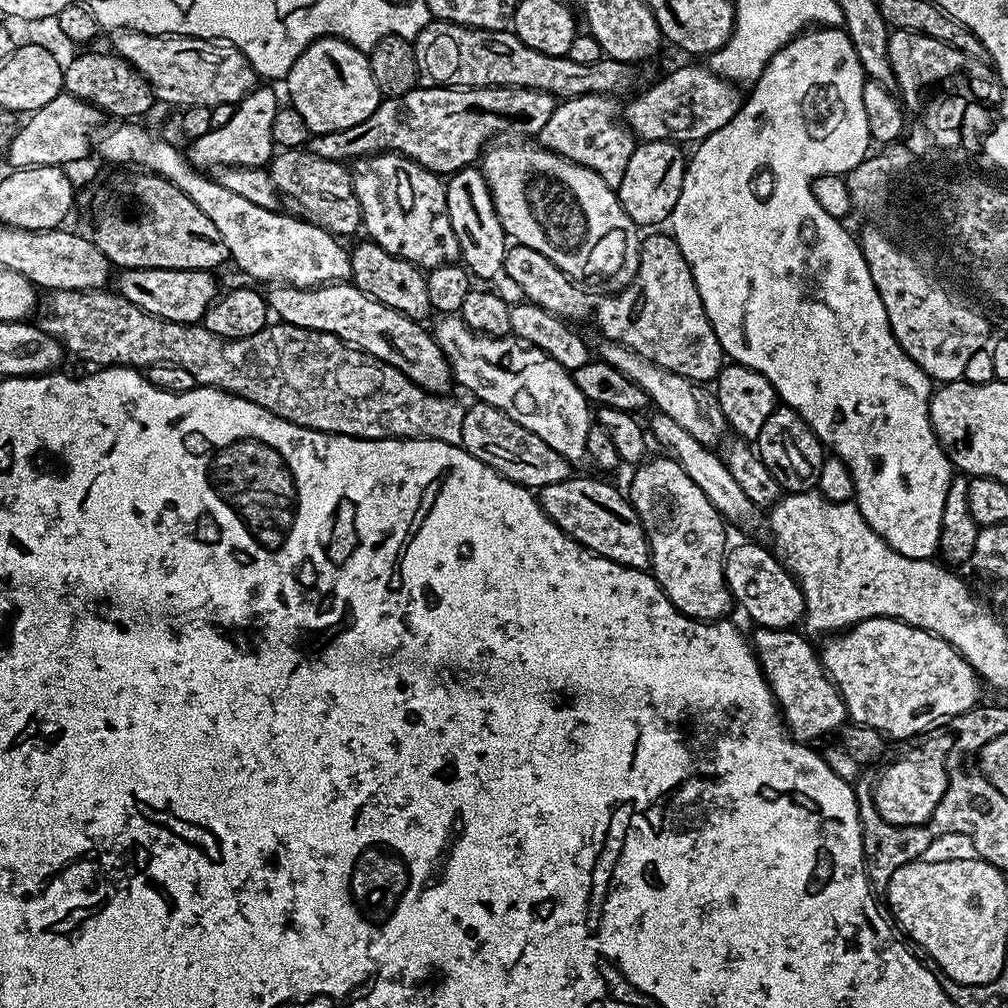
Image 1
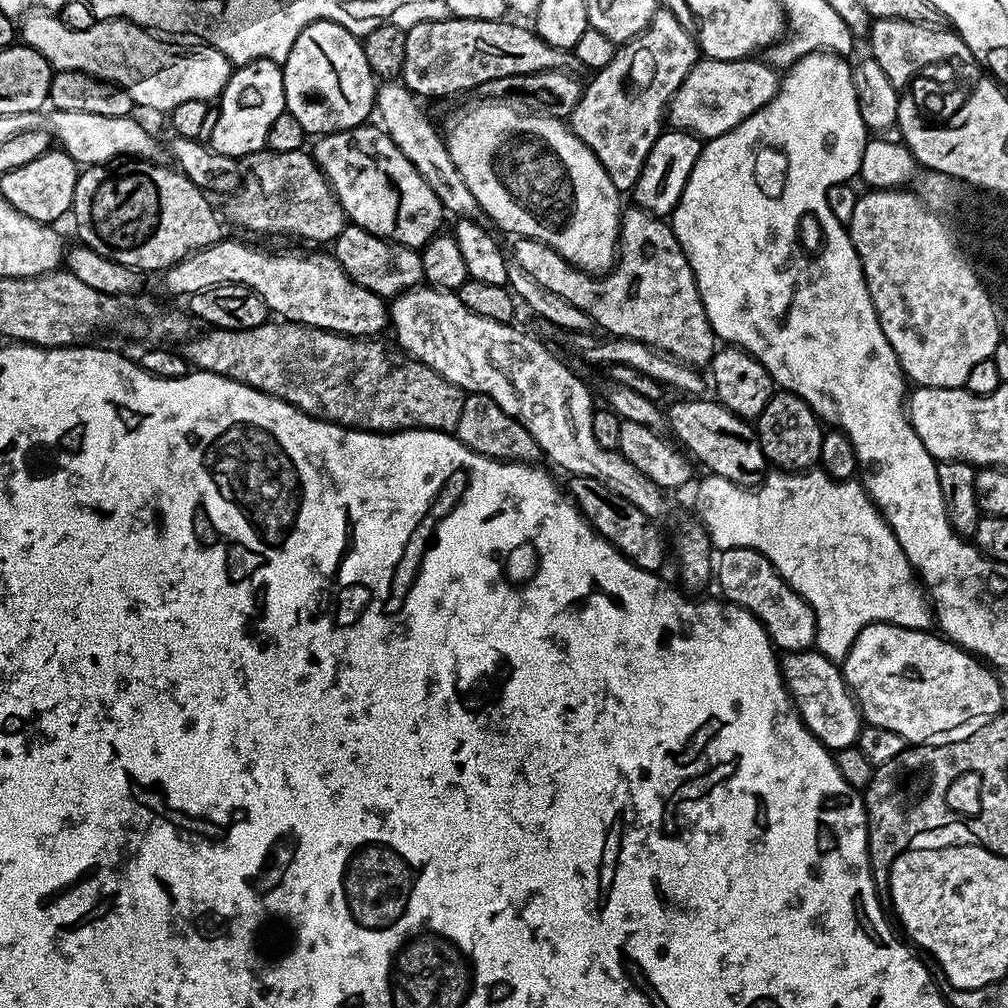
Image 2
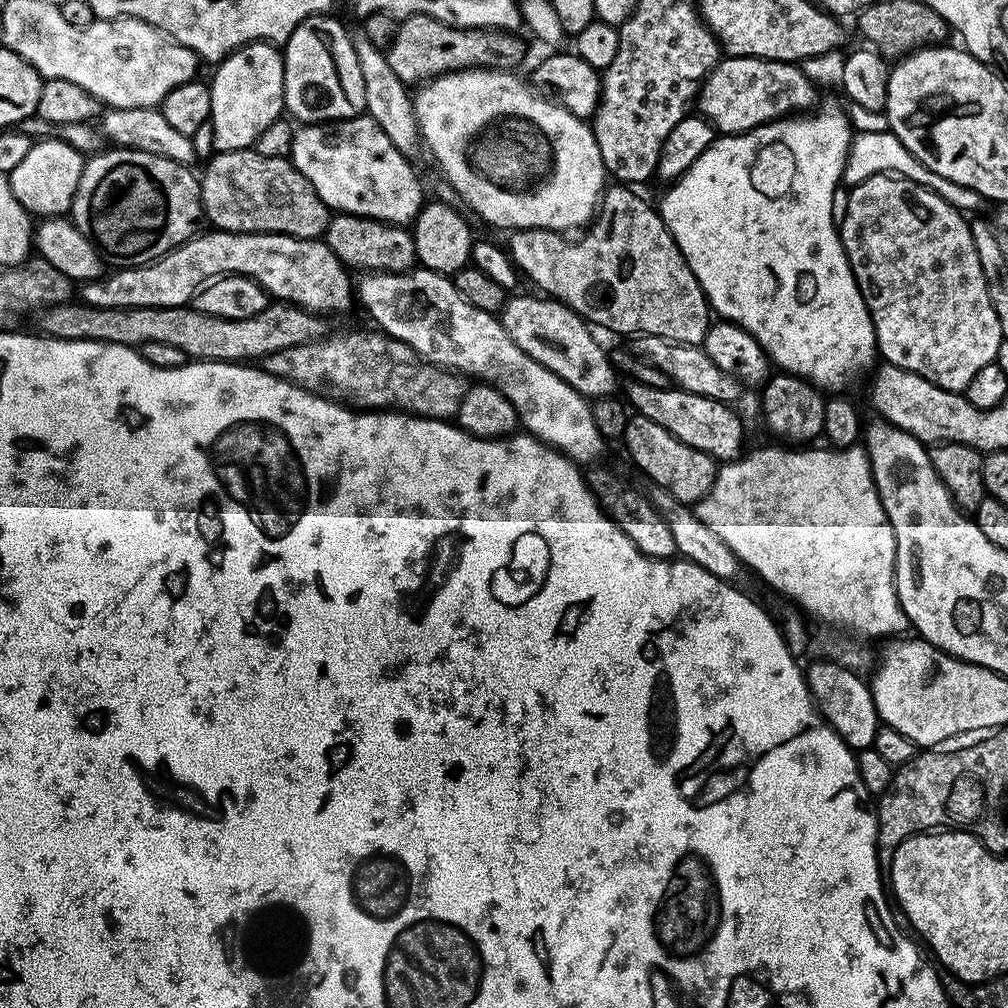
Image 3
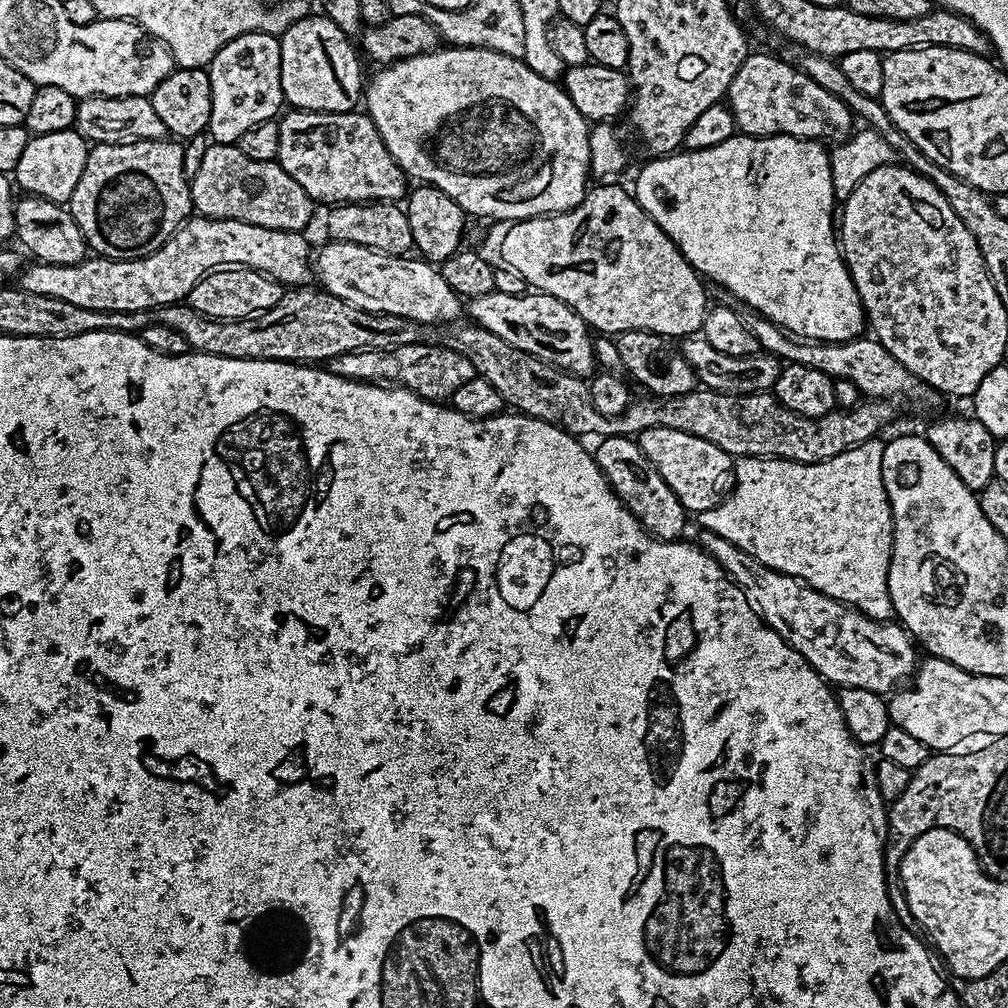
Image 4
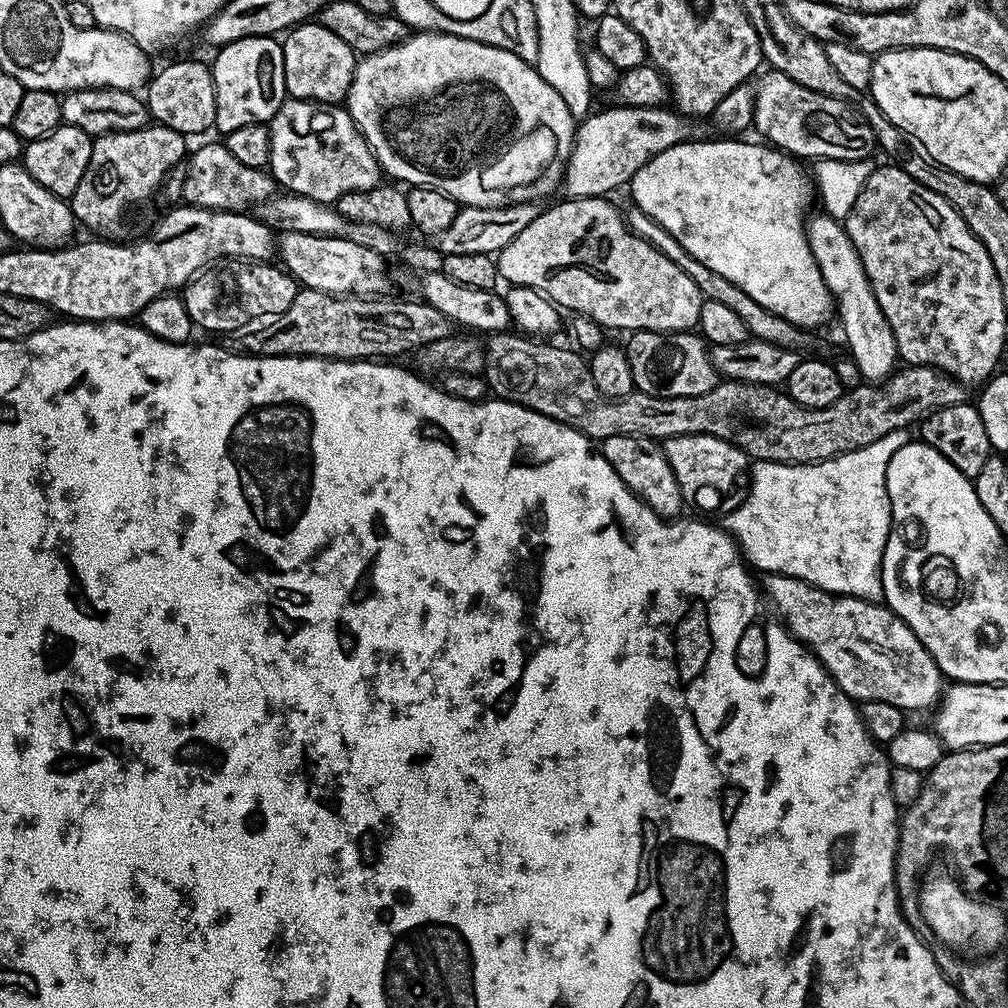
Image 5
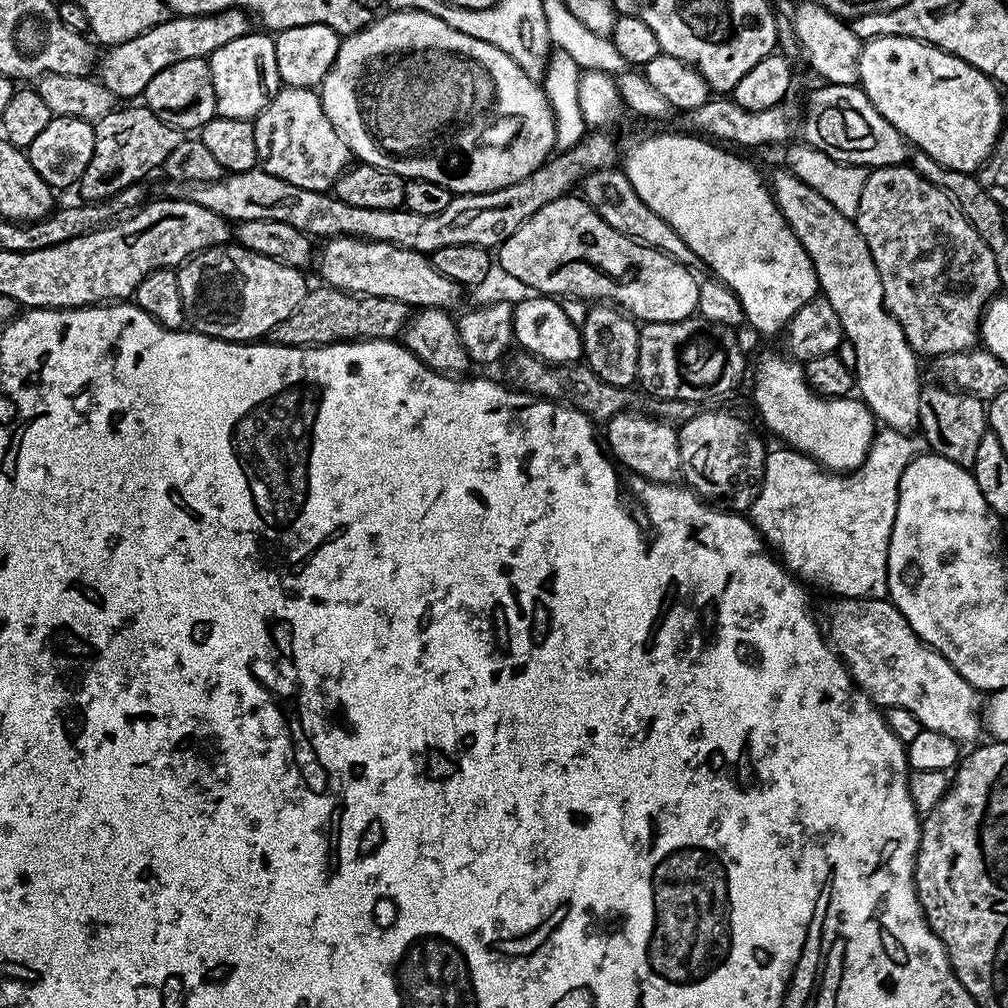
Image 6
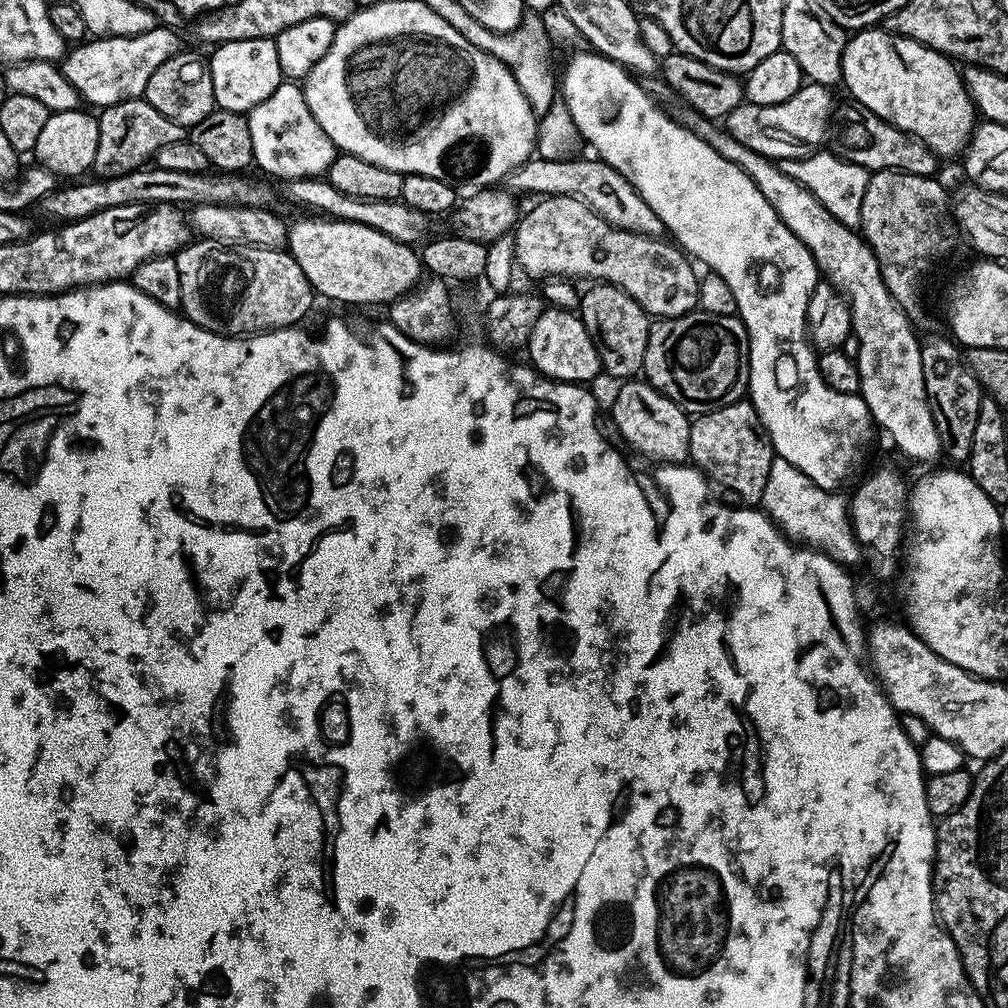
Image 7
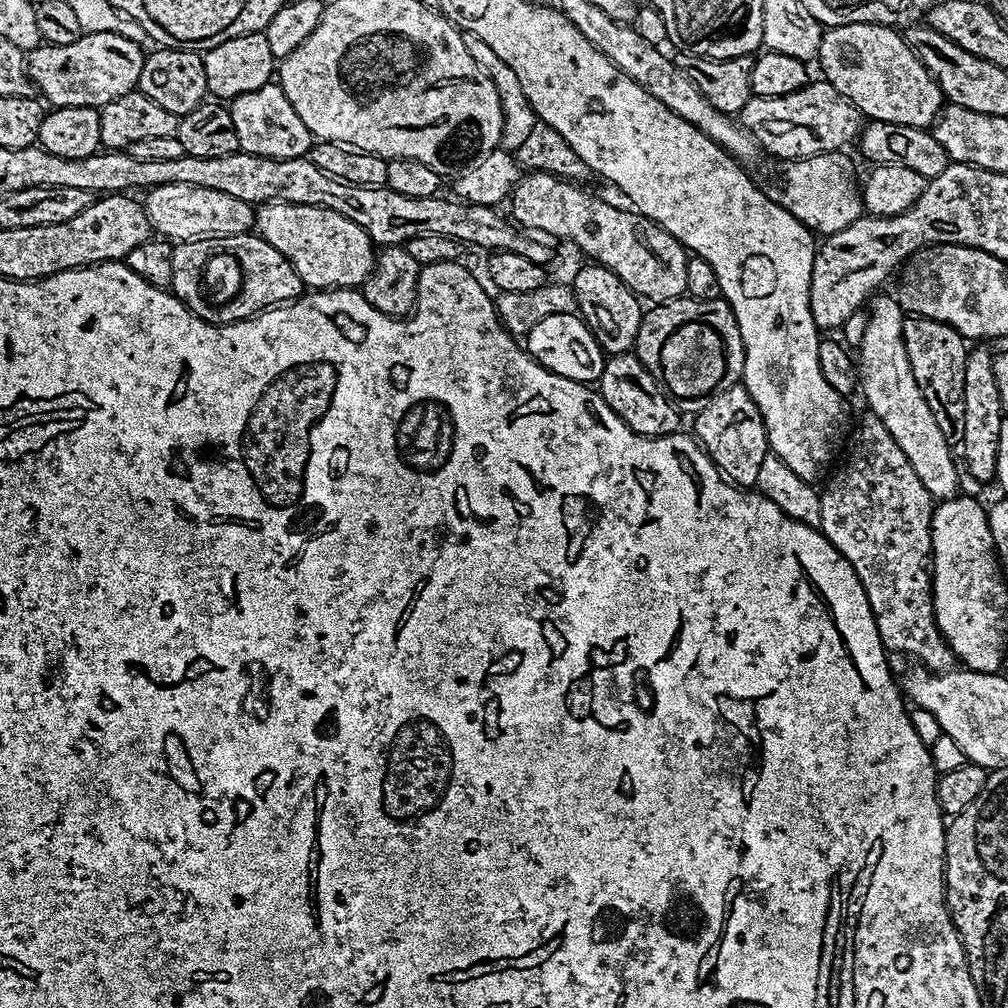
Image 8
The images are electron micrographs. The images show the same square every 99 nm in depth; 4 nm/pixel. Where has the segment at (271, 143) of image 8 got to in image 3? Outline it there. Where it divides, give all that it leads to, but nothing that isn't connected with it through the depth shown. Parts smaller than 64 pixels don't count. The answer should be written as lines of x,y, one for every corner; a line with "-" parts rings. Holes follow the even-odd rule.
367,114
351,116
349,120
334,120
323,124
304,124
292,133
292,165
314,186
318,198
336,214
365,216
371,220
383,220
385,224
408,226
415,221
416,215
426,203
424,188
412,169
413,161
386,138
386,130
374,122

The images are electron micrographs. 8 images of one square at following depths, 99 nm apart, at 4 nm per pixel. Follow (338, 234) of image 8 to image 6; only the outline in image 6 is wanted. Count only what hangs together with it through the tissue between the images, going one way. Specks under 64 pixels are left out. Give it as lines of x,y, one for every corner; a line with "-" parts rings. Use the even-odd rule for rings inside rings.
353,236
329,239
324,249
319,249
320,276
329,288
350,292
354,296
394,298
398,302
422,308
455,309
460,300
461,285
455,284
438,270
425,253
399,248
386,242
355,240

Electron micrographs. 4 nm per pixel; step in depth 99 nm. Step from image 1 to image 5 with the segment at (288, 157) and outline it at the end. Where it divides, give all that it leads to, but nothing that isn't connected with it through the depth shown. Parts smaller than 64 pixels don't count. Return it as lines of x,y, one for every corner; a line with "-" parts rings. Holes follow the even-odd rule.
223,143
204,144
187,157
183,203
193,208
215,208
218,212
239,212
262,203
273,195
274,181
263,168
242,166

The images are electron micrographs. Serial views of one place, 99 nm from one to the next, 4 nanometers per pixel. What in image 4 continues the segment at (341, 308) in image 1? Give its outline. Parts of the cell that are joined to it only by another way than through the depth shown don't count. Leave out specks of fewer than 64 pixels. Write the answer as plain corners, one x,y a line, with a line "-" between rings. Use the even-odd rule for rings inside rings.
197,215
195,218
189,218
180,225
178,231
174,233
169,240
160,247
158,251
149,256
143,256
137,260
106,260
103,258
85,258
80,264
71,264
70,266
58,266
57,264
33,263
33,268
28,273
25,271
19,277
19,287
30,290
30,294
46,294
54,298
62,298
62,302
74,302
74,306
86,306
86,310
102,310
103,312
146,312
154,308
159,308
161,304
181,303
188,295
190,290
203,276
209,272
217,271
229,266
239,266
241,268
253,268
255,272
261,272
263,276
268,276
271,280
276,280
282,286
304,286
309,283
308,279
313,279
314,268
310,263
310,252
308,256
308,240
304,232
287,232
286,230
270,230
266,226
254,226
250,222
238,222
237,220
211,220
209,216

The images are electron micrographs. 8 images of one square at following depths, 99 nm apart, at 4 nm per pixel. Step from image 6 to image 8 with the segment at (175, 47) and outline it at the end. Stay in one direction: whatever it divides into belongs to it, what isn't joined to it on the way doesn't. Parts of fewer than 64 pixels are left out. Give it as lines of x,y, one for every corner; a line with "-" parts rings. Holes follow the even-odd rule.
85,32
78,38
78,42
70,42
70,46
41,43
40,47
31,49
26,56
28,79
39,93
41,90
45,96
43,99
49,105
58,108
86,106
99,110
139,85
145,55
145,49
141,45
135,44
130,38
122,38
116,32

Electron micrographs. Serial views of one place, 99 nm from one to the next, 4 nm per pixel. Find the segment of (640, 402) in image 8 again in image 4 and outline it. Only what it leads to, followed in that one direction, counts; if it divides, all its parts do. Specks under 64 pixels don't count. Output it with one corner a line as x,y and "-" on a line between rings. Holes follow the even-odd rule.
606,436
597,444
600,445
594,448
596,465
630,514
634,514
634,518
638,518
641,526
656,540
681,539
690,520
689,513
684,511
682,502
678,502
678,494
662,482
662,474
658,474
646,454
642,454
639,443
631,436

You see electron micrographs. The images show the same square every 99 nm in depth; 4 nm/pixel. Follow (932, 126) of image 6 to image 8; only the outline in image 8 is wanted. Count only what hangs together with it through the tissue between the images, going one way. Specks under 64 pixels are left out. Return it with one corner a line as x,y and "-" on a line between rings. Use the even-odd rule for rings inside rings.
843,24
837,28
828,28
820,43
818,64
824,67
823,79
832,84
834,90
846,97
869,121
885,120
888,124
928,128
941,115
942,93
924,63
896,30
887,24

